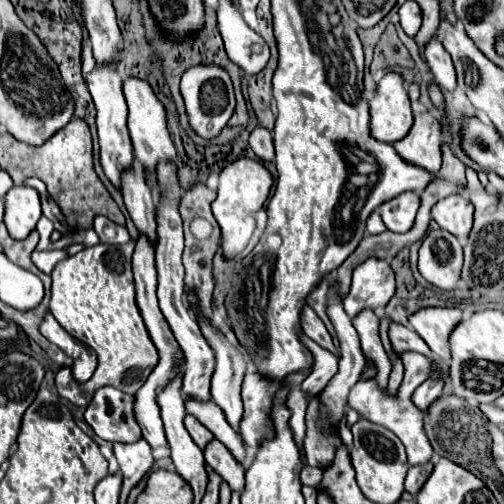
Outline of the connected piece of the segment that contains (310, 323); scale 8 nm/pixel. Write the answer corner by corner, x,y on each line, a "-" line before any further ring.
309,305
303,307
303,332
311,340
315,340
317,344
321,344
323,348
335,352
335,346
333,346
333,340
331,340
327,328

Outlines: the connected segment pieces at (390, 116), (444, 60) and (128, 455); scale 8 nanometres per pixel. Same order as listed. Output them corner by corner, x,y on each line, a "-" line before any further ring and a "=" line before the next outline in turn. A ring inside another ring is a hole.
387,72
377,84
371,106
371,134
381,142
401,140
411,124
411,104
399,72
=
431,36
431,40
425,44
423,48
423,56
437,80
437,84
445,90
453,90
455,88
455,68
453,68
453,60
447,54
447,50
443,48
443,44
439,44
437,36
=
143,438
133,442
133,444
113,444
115,458
119,462
119,470
123,476
123,486
121,486
121,496
127,498
129,490
149,472
153,466
152,449

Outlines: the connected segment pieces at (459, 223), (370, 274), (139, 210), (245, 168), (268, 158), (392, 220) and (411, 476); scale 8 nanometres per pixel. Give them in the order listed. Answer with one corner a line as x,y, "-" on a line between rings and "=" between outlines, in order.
447,196
439,200
431,210
435,222
451,232
464,246
473,228
473,204
465,196
=
369,258
353,270
353,282
347,298
343,300
349,318
355,318
361,310
385,308
395,296
395,274
389,262
381,258
=
133,164
133,170
129,170
127,174
123,174
123,188
121,188
127,212
133,220
133,224
137,226
139,234
147,236
147,240
151,240
151,244
157,244
157,234
155,234
155,226
157,226
157,214
155,214
155,198
151,188
147,186
147,182
143,180
143,170
139,168
139,164
=
239,158
221,170
217,198
213,202
213,216
221,226
221,250
225,260
233,260
249,246
249,240
255,232
255,214
263,208
265,200
269,198
271,184
273,178
259,160
=
257,126
251,132
251,136
249,136
249,144
251,144
253,152
257,154
257,158
261,162
265,162
265,164
271,164
273,162
275,152
273,152
273,138
271,138
271,132
269,130
=
403,192
395,196
393,200
387,200
381,204
379,214
391,232
407,232
413,222
419,208
419,196
415,192
=
433,462
423,464
423,466
411,466
409,472
407,472
405,490
407,490
411,496
417,496
419,490
423,488
425,480
431,476
431,472
433,472

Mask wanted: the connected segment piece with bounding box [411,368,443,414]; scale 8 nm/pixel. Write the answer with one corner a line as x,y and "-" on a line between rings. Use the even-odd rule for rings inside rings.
433,368
433,374
429,376
429,380
425,380
425,382
413,392
411,402
413,402
423,414
427,414
429,406
431,406
435,400
439,400
441,394
443,394
443,382
441,382
441,378
439,378
439,372

